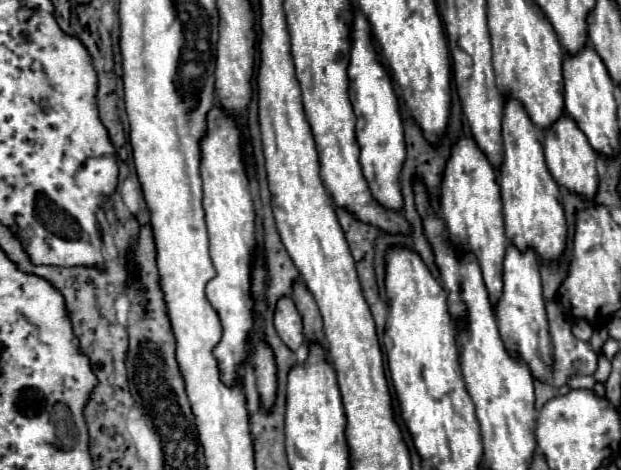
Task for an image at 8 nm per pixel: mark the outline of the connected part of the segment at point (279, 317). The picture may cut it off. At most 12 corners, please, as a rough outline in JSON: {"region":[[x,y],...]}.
{"region":[[290,297],[276,303],[274,325],[296,351],[304,343],[302,317]]}

